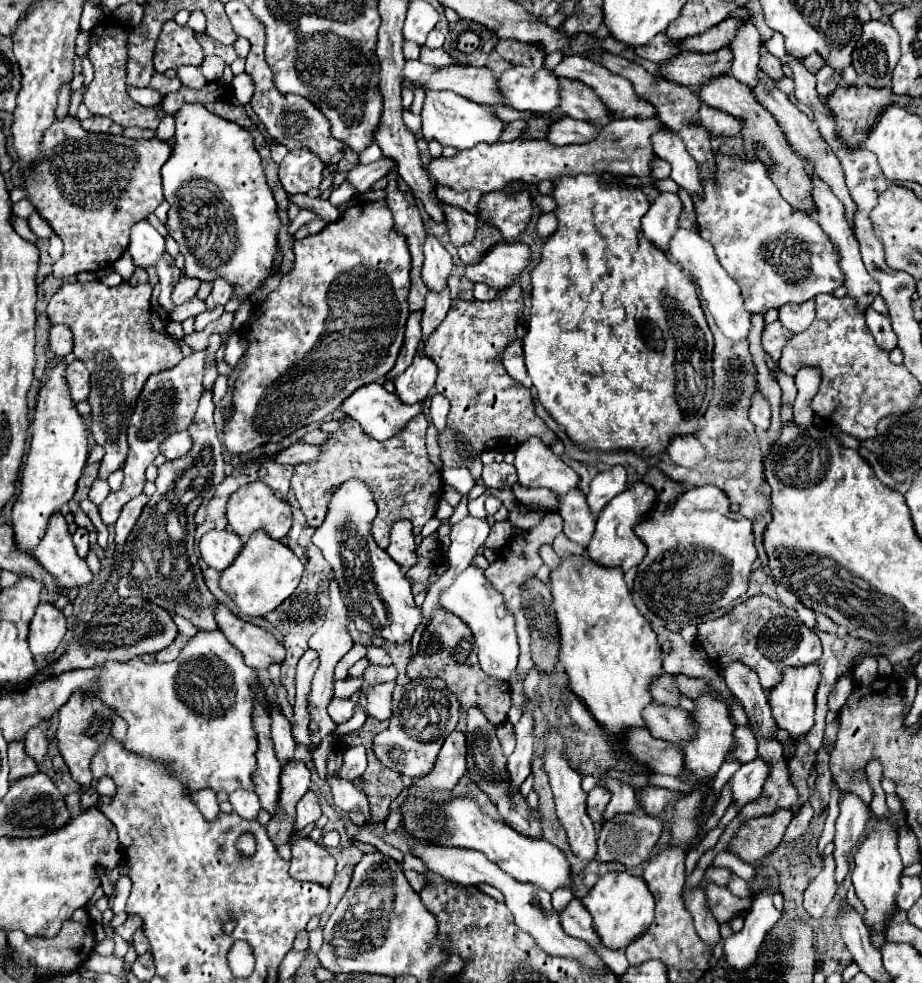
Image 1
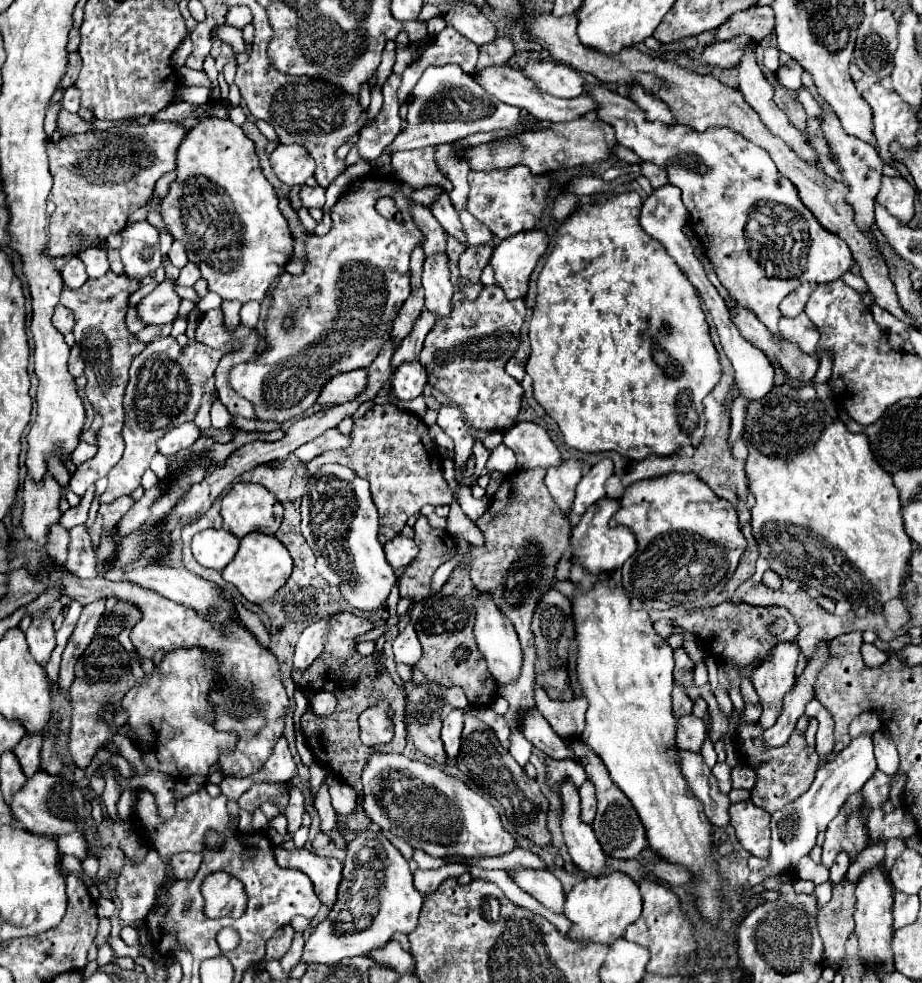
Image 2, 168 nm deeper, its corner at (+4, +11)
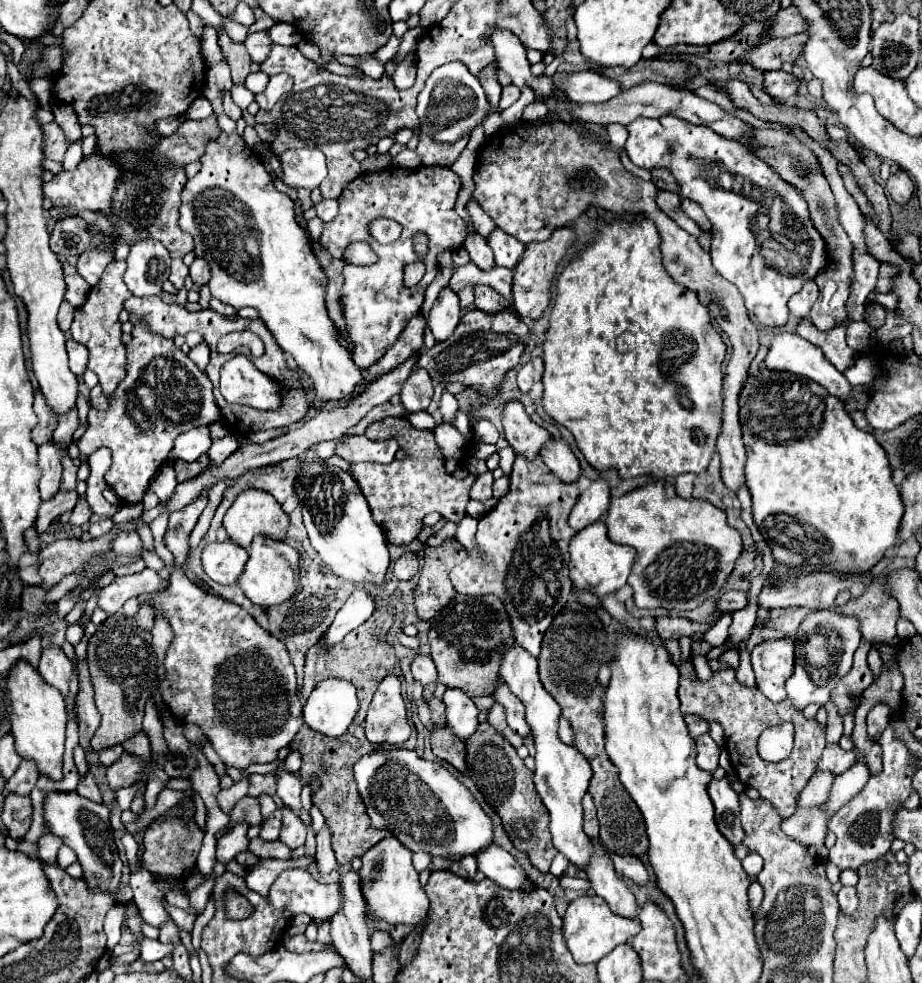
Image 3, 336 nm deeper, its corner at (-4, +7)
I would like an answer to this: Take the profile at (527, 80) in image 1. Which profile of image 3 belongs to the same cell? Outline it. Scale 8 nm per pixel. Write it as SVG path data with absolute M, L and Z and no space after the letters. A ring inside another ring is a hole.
M597 71L569 73L559 89L573 103L603 103L621 93L621 85L617 85L617 81Z

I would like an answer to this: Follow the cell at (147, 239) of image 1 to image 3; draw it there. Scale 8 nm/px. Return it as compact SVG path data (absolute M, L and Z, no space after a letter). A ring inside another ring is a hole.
M143 239L131 245L123 279L135 297L161 295L163 283L169 277L169 267L169 251L159 241Z

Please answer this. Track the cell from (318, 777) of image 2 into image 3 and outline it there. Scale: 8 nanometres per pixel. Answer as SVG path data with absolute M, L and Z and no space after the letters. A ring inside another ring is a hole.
M327 825L317 833L317 853L315 853L315 861L319 867L319 873L331 873L337 867L335 861L335 853L331 849L331 831L327 829Z

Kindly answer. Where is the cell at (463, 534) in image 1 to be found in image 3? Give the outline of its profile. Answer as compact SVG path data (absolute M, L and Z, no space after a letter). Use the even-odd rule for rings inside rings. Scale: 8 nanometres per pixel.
M417 655L415 661L411 663L411 671L413 671L413 677L415 681L423 683L423 685L429 685L429 683L435 683L437 689L439 689L439 683L437 683L437 669L435 669L435 663L429 655Z

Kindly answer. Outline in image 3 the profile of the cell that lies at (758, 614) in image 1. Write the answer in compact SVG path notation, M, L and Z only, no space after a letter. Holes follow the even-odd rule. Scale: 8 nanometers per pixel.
M665 615L655 619L655 629L665 639L679 639L683 635L693 635L695 631L705 633L709 627L711 625L695 623L695 621L689 621L689 619L673 619L673 617L665 617Z

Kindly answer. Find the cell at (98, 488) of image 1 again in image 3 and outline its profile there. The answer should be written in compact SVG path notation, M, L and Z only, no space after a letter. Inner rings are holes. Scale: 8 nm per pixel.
M79 495L79 501L77 501L77 505L75 505L73 513L71 513L69 523L71 523L71 525L85 525L85 523L89 521L89 517L91 517L89 503L87 503L87 499L85 499L85 497L81 497L81 495Z

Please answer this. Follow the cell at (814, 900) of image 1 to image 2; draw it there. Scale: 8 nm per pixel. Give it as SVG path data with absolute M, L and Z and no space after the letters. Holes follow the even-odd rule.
M839 813L827 827L821 863L825 867L831 867L839 851L855 855L857 849L861 851L865 847L865 841L867 841L867 819L859 815L847 821L845 813Z

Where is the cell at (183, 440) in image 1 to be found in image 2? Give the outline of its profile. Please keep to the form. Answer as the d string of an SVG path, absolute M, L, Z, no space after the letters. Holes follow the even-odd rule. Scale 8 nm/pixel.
M183 423L177 429L171 429L169 433L165 433L157 441L157 447L165 457L169 457L169 455L193 445L199 435L201 435L201 431L195 427L195 423Z

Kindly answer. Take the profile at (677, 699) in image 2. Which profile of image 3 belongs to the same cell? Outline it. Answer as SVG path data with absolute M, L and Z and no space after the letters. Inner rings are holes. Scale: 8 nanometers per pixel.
M685 715L685 723L689 727L689 733L693 739L697 739L703 733L709 733L709 723L697 715Z

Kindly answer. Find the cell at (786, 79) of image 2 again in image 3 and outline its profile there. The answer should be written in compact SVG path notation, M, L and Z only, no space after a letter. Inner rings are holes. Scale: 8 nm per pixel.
M765 71L763 73L763 87L765 93L773 99L789 99L795 95L799 87L799 79L795 75L789 75L785 71Z

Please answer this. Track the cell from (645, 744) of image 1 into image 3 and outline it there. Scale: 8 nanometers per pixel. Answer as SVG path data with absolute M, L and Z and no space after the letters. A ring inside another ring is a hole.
M713 779L709 783L709 797L715 805L715 823L719 831L731 841L731 845L739 845L743 841L743 827L739 819L739 795L731 789L727 779Z

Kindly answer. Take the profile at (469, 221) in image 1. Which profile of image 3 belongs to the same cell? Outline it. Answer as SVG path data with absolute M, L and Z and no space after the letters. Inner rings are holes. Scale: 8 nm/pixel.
M495 229L491 233L491 237L487 239L489 247L495 253L495 261L499 267L507 267L507 269L515 269L517 261L523 257L525 253L525 245L515 241L513 237L509 237L505 231Z

